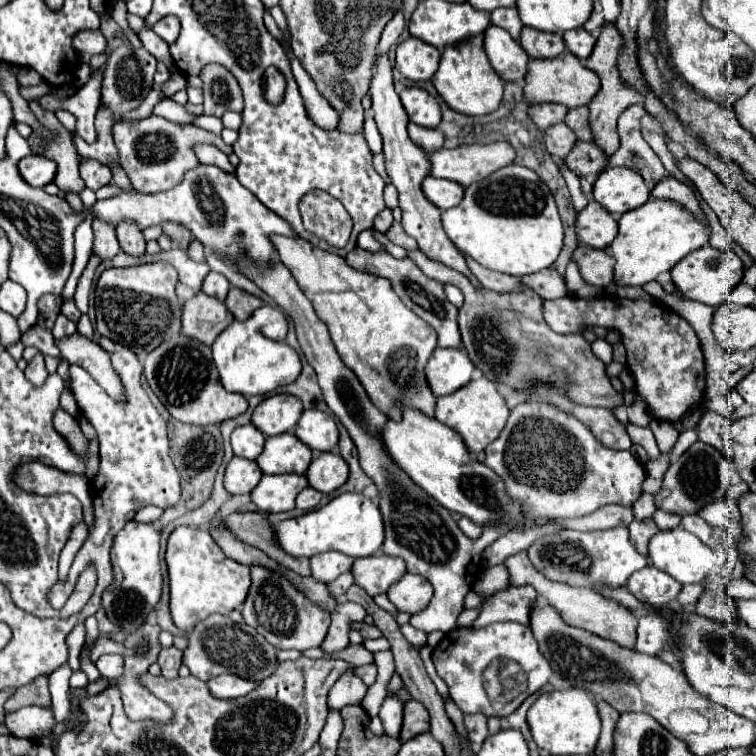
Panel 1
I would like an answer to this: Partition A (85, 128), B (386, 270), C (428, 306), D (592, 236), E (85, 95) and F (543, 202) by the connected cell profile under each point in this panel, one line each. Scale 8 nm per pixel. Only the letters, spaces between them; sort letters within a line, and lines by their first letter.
A E
B C
D
F

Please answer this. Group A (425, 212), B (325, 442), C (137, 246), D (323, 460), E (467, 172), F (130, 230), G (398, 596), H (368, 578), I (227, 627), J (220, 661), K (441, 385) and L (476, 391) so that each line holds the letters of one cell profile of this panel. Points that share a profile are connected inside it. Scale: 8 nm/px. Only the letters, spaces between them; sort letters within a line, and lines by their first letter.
A
B
C F
D
E
G
H
I J
K
L

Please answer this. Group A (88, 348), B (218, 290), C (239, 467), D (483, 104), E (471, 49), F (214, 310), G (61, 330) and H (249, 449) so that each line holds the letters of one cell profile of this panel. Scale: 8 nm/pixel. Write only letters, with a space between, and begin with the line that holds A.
A
B
C
D E
F
G
H

